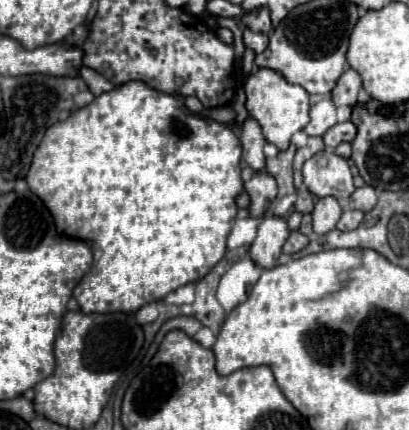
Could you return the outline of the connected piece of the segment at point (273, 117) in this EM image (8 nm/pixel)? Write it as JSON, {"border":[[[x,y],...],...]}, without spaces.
{"border":[[[259,69],[257,73],[251,73],[245,81],[245,95],[247,95],[247,111],[249,117],[255,119],[261,129],[263,137],[273,143],[279,151],[285,151],[289,147],[289,141],[293,133],[301,131],[309,123],[309,95],[303,87],[291,85],[273,69]]]}

